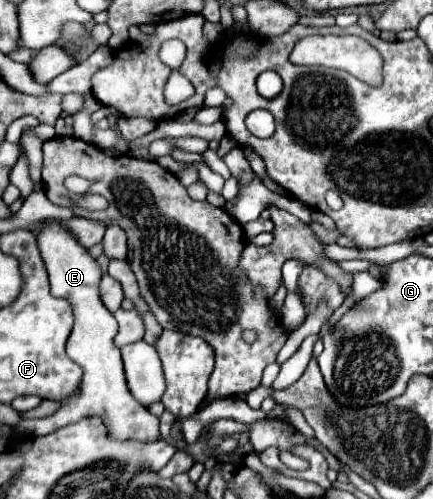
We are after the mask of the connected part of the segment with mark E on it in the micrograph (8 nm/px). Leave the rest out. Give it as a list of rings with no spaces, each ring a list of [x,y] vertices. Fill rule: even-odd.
[[[56,221],[44,223],[38,231],[38,249],[46,263],[46,271],[50,275],[50,289],[54,297],[64,297],[70,301],[74,309],[74,329],[66,341],[68,357],[84,369],[84,377],[80,383],[80,393],[54,415],[42,419],[22,419],[16,425],[18,433],[30,431],[34,435],[46,435],[56,431],[60,425],[68,425],[78,421],[80,417],[100,415],[108,421],[108,429],[116,439],[136,439],[136,441],[156,441],[158,439],[158,417],[154,417],[148,409],[144,409],[136,399],[130,397],[124,369],[120,359],[120,349],[114,347],[112,339],[118,333],[118,323],[112,313],[102,305],[98,283],[100,283],[100,267],[90,257],[88,249],[84,249],[68,229],[58,225]]]

